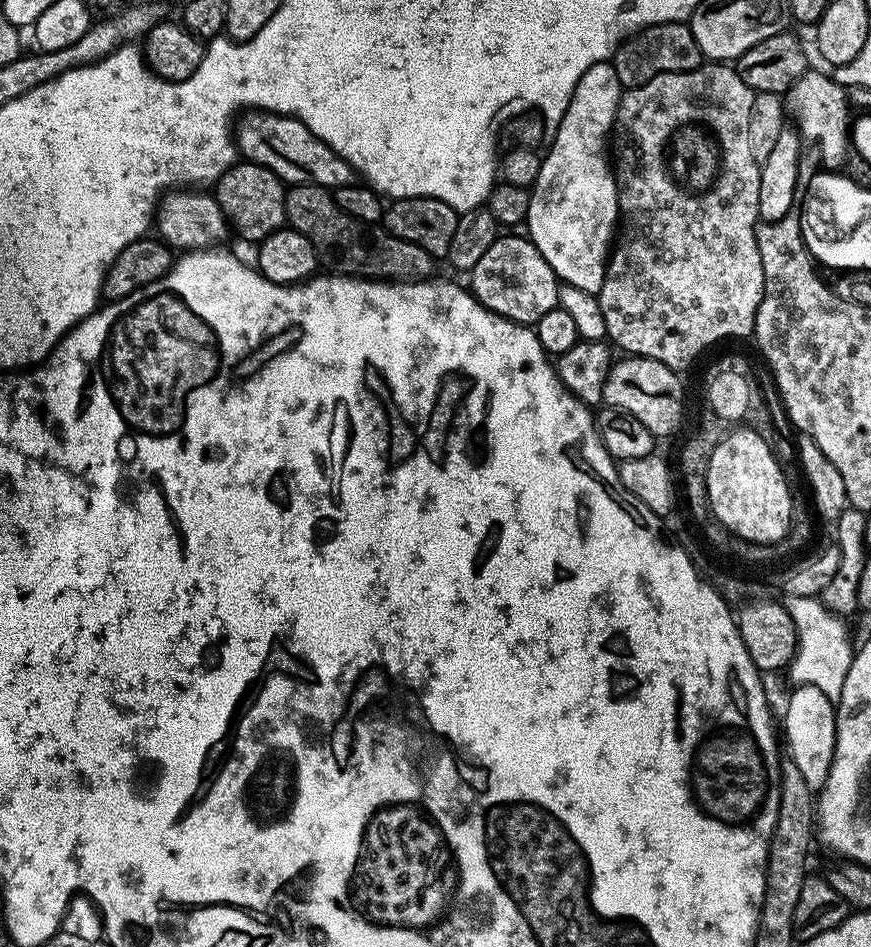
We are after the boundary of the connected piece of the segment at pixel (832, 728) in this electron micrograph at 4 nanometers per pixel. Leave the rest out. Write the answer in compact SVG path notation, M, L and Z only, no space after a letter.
M805 684L797 685L792 691L794 691L787 704L786 704L786 710L784 712L784 732L782 728L782 734L784 737L784 734L788 740L788 746L790 748L790 752L793 756L790 756L791 763L794 763L796 766L798 766L798 770L802 773L802 778L805 779L806 784L810 786L810 788L813 790L813 792L819 792L821 789L824 788L826 778L829 777L829 768L833 764L833 754L836 750L836 710L835 710L835 703L833 702L833 699L831 697L828 697L826 694L822 692L822 690L818 689L816 686L806 686Z

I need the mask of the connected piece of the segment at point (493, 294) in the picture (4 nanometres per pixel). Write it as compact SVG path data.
M501 235L482 254L478 266L470 273L470 291L482 306L486 306L499 316L505 316L519 324L534 326L546 310L554 310L560 302L561 281L557 280L550 262L532 245L532 241L520 236Z

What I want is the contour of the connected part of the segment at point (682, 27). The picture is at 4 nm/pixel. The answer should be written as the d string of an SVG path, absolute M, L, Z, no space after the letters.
M687 23L653 24L652 27L643 29L631 37L627 42L616 49L611 64L618 74L621 89L627 90L642 86L650 78L663 72L689 72L705 63L706 58L694 42L694 34Z

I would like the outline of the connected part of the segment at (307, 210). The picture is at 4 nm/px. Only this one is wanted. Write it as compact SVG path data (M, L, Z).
M294 184L284 193L287 223L298 234L310 238L317 257L329 264L333 273L361 278L387 278L397 282L422 280L433 275L434 258L422 246L393 236L383 226L362 224L350 218L336 204L329 189L313 184Z

